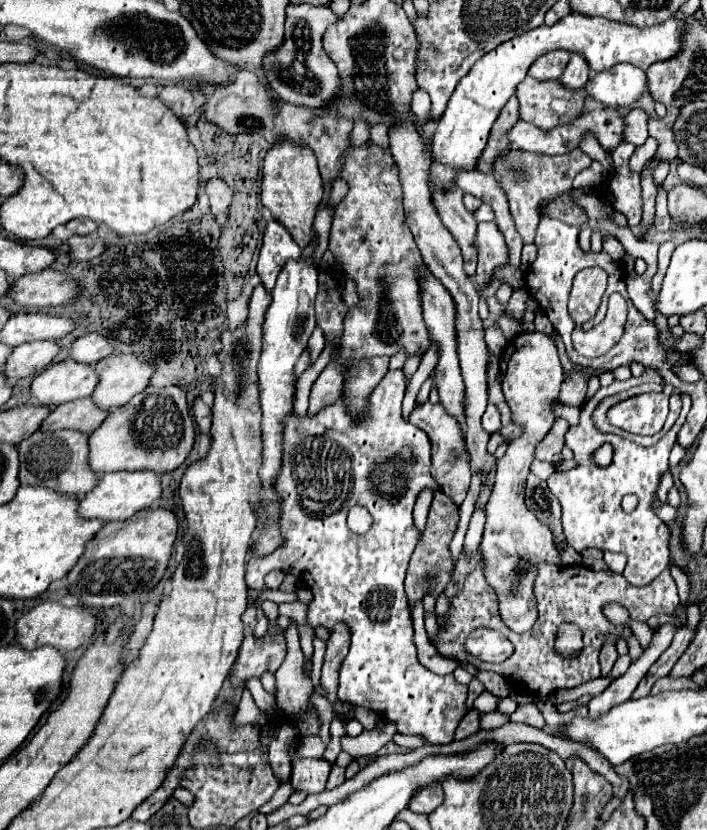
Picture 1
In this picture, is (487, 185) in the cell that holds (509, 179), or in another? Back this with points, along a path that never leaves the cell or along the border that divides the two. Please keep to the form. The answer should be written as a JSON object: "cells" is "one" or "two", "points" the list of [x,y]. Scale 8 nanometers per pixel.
{"cells":"two","points":[[493,175],[507,193],[511,214],[524,243]]}

